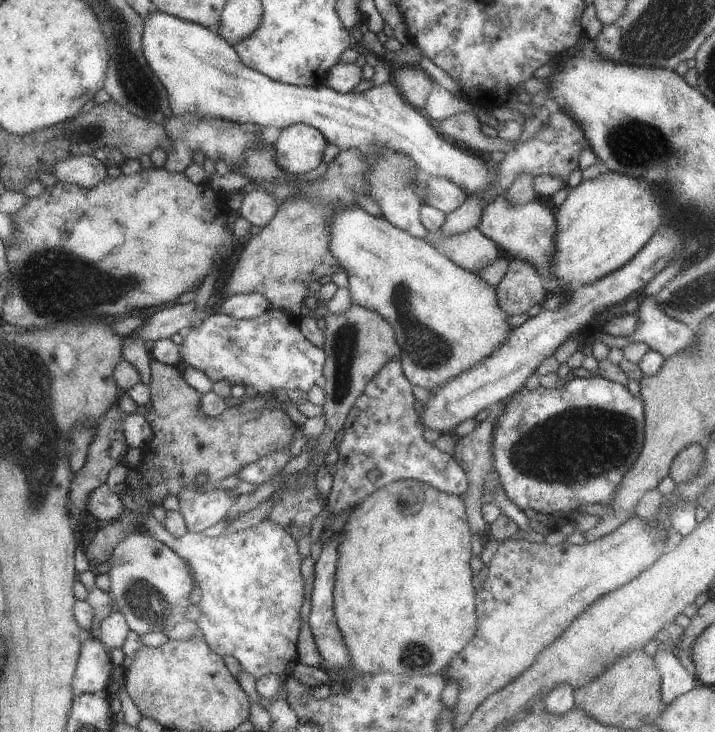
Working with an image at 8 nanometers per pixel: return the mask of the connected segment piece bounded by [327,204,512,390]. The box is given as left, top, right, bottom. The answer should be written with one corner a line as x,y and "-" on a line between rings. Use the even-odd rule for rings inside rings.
355,204
331,212
327,222
327,248
333,260
347,274
346,289
351,302
377,312
391,324
395,342
399,344
401,371
412,386
431,390
445,384
459,372
479,364
509,336
512,328
507,324
508,315
499,310
494,288
475,273
460,268
439,254
423,239
410,236
385,218
368,214

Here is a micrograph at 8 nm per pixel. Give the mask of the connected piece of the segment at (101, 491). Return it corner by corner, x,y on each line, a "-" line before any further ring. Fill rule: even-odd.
101,482
89,492
85,510
99,520
112,522
121,516
123,508
120,498
112,493
112,488
106,482

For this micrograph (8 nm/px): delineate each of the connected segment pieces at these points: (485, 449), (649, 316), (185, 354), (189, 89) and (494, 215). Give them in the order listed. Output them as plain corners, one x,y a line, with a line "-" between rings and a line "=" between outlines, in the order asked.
497,402
490,406
489,413
483,422
477,424
472,432
463,436
463,438
457,438
455,446
452,450
452,458
457,462
457,466
463,470
465,478
467,480
467,489
462,496
464,502
464,510
466,514
467,525
469,526
470,534
479,534
483,539
486,538
487,525
483,523
481,517
481,506
486,502
483,493
483,482
487,478
487,474
492,471
491,465
491,440
493,440
493,426
495,426
495,418
499,418
501,410
503,410
503,404
505,402
=
639,296
638,306
634,312
637,316
637,326
635,326
635,330
633,330
631,336
613,337
602,332
600,334
594,334
594,340
600,340
608,348
616,347
619,350
630,343
643,342
643,344
647,344
647,347
651,351
659,353
664,359
671,358
673,354
685,350
685,348
695,340
695,328
690,328
687,324
683,324
683,322
665,316
665,314
659,310
659,302
655,300
655,296
=
271,309
251,319
235,319
225,314
209,314
208,317
198,327
190,328
183,333
179,356
187,366
203,372
213,383
225,380
229,387
241,384
253,388
255,394
268,396
269,390
272,394
277,388
299,389
305,392
321,381
325,354
322,348
313,346
301,336
293,317
=
156,10
143,16
140,52
143,54
150,72
154,75
154,79
163,86
164,92
167,94
170,114
175,114
175,116
181,116
181,114
183,116
193,116
193,114
209,116
209,118
247,123
261,128
273,126
280,131
291,124
302,123
315,128
328,144
336,146
339,151
351,148
364,150
367,146
375,144
377,148
401,152
415,162
415,166
419,168
422,176
439,176
439,178
451,180
453,184
463,188
467,194
479,192
493,178
493,165
478,158
475,154
459,150
455,145
451,146
449,142
443,140
431,128
430,122
427,122
418,110
411,108
403,100
403,96
399,96
395,84
391,81
369,88
364,92
350,91
349,93
337,93
321,84
318,87
303,87
279,83
241,64
232,46
220,38
216,31
202,28
197,24
165,15
=
497,196
483,208
481,220
476,228
508,258
525,260
531,266
535,266
539,277
545,280
547,292
563,288
563,284
559,280
555,280
549,272
549,262
553,256
553,236
555,235
553,214
547,206
538,202
537,198
523,206
509,206
502,196

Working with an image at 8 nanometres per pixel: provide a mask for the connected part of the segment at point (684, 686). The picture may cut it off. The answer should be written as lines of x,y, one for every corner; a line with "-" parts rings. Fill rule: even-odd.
657,646
651,658
659,674
662,704
669,704
673,698
696,686
694,675
685,670
673,650
663,650

